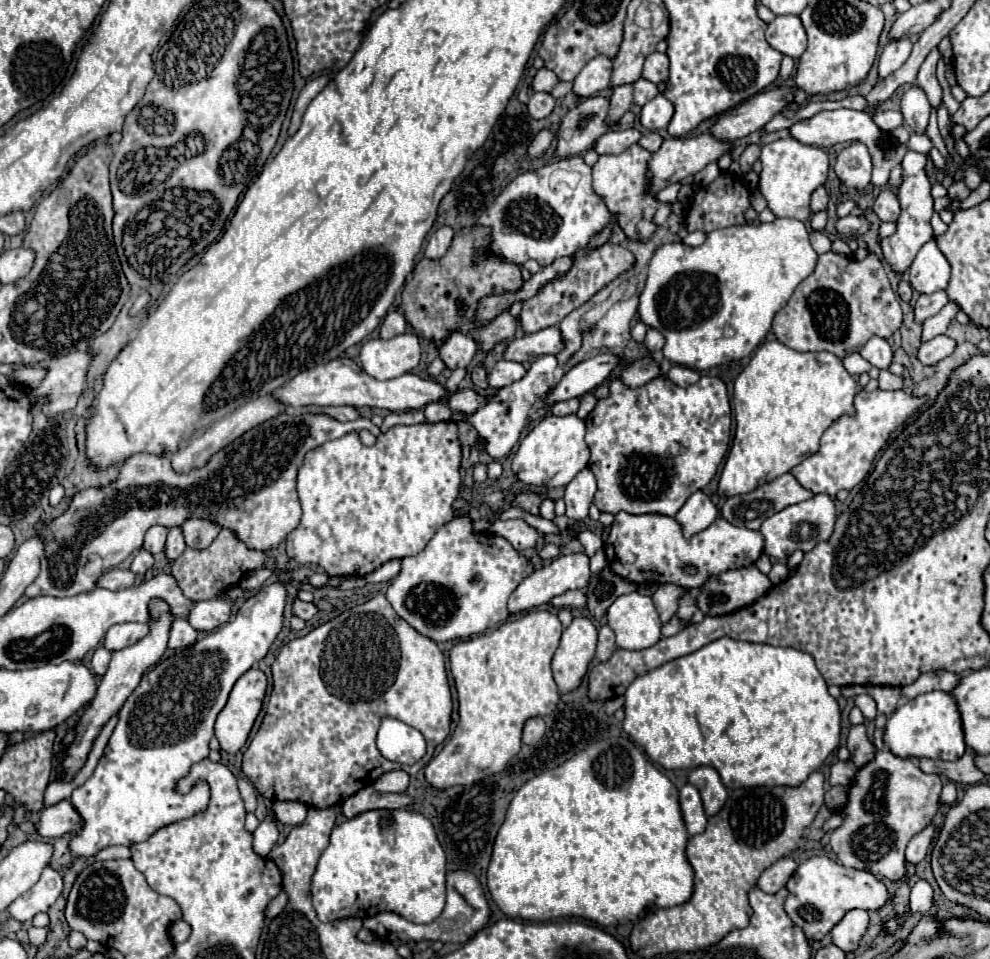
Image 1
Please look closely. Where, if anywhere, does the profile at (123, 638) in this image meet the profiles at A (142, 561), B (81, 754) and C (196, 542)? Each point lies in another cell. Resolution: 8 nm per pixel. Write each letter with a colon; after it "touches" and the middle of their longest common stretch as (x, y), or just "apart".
A: apart
B: touches (135, 641)
C: apart

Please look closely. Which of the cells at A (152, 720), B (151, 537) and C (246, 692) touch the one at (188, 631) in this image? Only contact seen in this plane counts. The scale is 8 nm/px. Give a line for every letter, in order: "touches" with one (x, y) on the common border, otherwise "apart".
A: touches (189, 645)
B: apart
C: apart

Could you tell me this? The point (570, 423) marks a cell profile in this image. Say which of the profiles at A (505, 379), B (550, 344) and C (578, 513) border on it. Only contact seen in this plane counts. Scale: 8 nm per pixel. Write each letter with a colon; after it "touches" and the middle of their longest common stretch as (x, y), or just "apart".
A: apart
B: apart
C: touches (575, 475)

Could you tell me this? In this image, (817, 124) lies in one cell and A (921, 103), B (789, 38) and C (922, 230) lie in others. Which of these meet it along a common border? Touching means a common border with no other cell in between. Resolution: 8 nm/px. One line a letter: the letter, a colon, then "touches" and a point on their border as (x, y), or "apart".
A: touches (918, 134)
B: apart
C: touches (913, 151)

